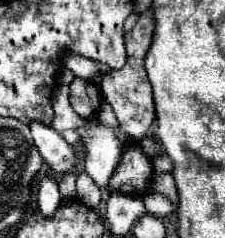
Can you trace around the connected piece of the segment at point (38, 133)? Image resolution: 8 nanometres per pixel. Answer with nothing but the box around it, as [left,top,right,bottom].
[30,122,76,174]

